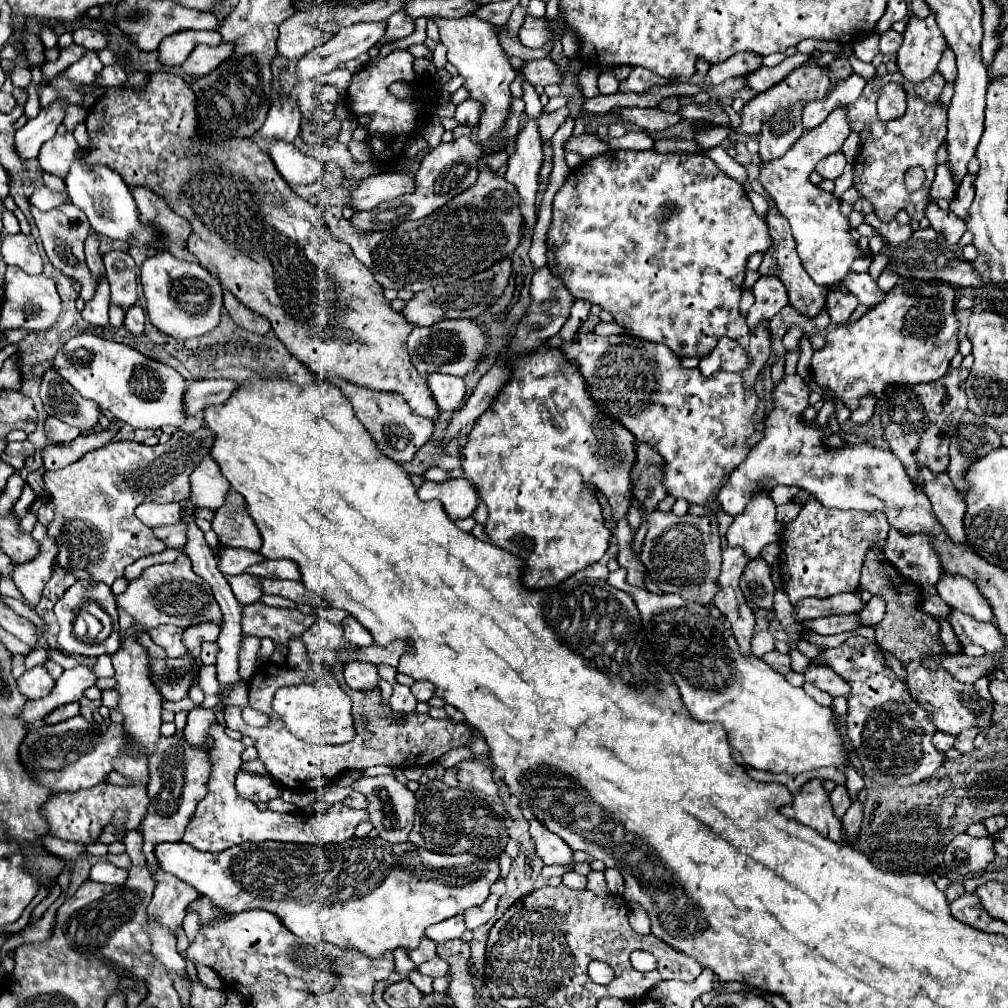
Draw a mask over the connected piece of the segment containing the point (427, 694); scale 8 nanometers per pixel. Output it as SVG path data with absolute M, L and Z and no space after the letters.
M417 681L411 685L411 691L417 697L417 701L429 701L435 693L435 685L429 681Z

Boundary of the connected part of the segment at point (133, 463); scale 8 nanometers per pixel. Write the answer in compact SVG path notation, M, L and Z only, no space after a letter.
M201 427L193 433L179 429L163 445L147 447L135 441L109 441L107 445L85 453L79 461L65 469L47 471L43 479L51 491L51 501L55 503L55 519L47 525L47 529L49 535L53 535L59 543L57 565L61 565L67 573L73 573L77 579L91 579L113 585L115 579L123 577L127 565L145 555L165 551L165 543L153 535L153 529L135 517L135 507L147 501L185 501L191 493L189 475L201 463L201 459L211 453L211 445L213 433L209 433L207 427Z

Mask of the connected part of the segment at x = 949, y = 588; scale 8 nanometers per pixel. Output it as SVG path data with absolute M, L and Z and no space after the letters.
M943 573L943 579L937 583L937 591L941 599L951 605L953 609L971 615L977 621L983 623L993 623L993 611L985 597L973 587L973 583L965 577L953 577Z

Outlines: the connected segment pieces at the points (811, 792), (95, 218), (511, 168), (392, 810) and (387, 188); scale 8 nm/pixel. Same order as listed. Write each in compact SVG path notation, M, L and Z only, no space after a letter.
M821 779L807 781L801 791L793 795L793 803L781 807L781 813L815 829L831 841L845 841L841 819L833 817L829 793L825 791Z
M79 149L77 157L71 165L71 171L65 177L69 201L87 215L91 229L95 233L111 237L111 239L127 241L131 235L141 231L141 223L137 217L137 205L135 205L135 199L133 199L129 187L123 183L121 175L117 175L117 171L111 171L107 166L89 167L89 165L85 165L81 153L83 151Z
M529 119L525 127L515 137L515 151L507 161L505 179L513 183L521 195L521 213L525 219L525 229L535 225L535 199L539 191L539 169L543 161L541 135L537 131L537 121Z
M361 775L361 779L357 779L351 787L367 797L367 801L369 801L367 811L369 811L371 823L379 831L381 839L385 839L389 843L407 841L407 835L409 835L409 831L413 827L413 819L415 819L415 795L407 789L407 785L399 783L393 775Z
M379 173L361 181L361 185L351 191L351 207L359 211L369 211L383 201L397 199L415 187L413 173Z

